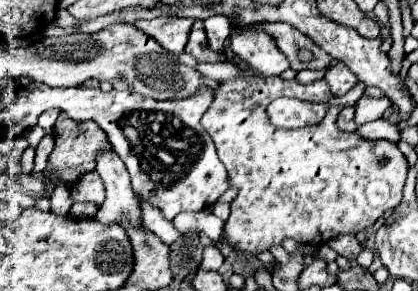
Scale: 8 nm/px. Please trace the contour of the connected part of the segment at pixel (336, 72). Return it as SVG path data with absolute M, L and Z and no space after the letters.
M340 61L326 71L324 79L326 79L326 83L330 85L330 91L332 91L334 97L348 93L348 91L356 85L354 73L352 73L344 63L340 63Z

